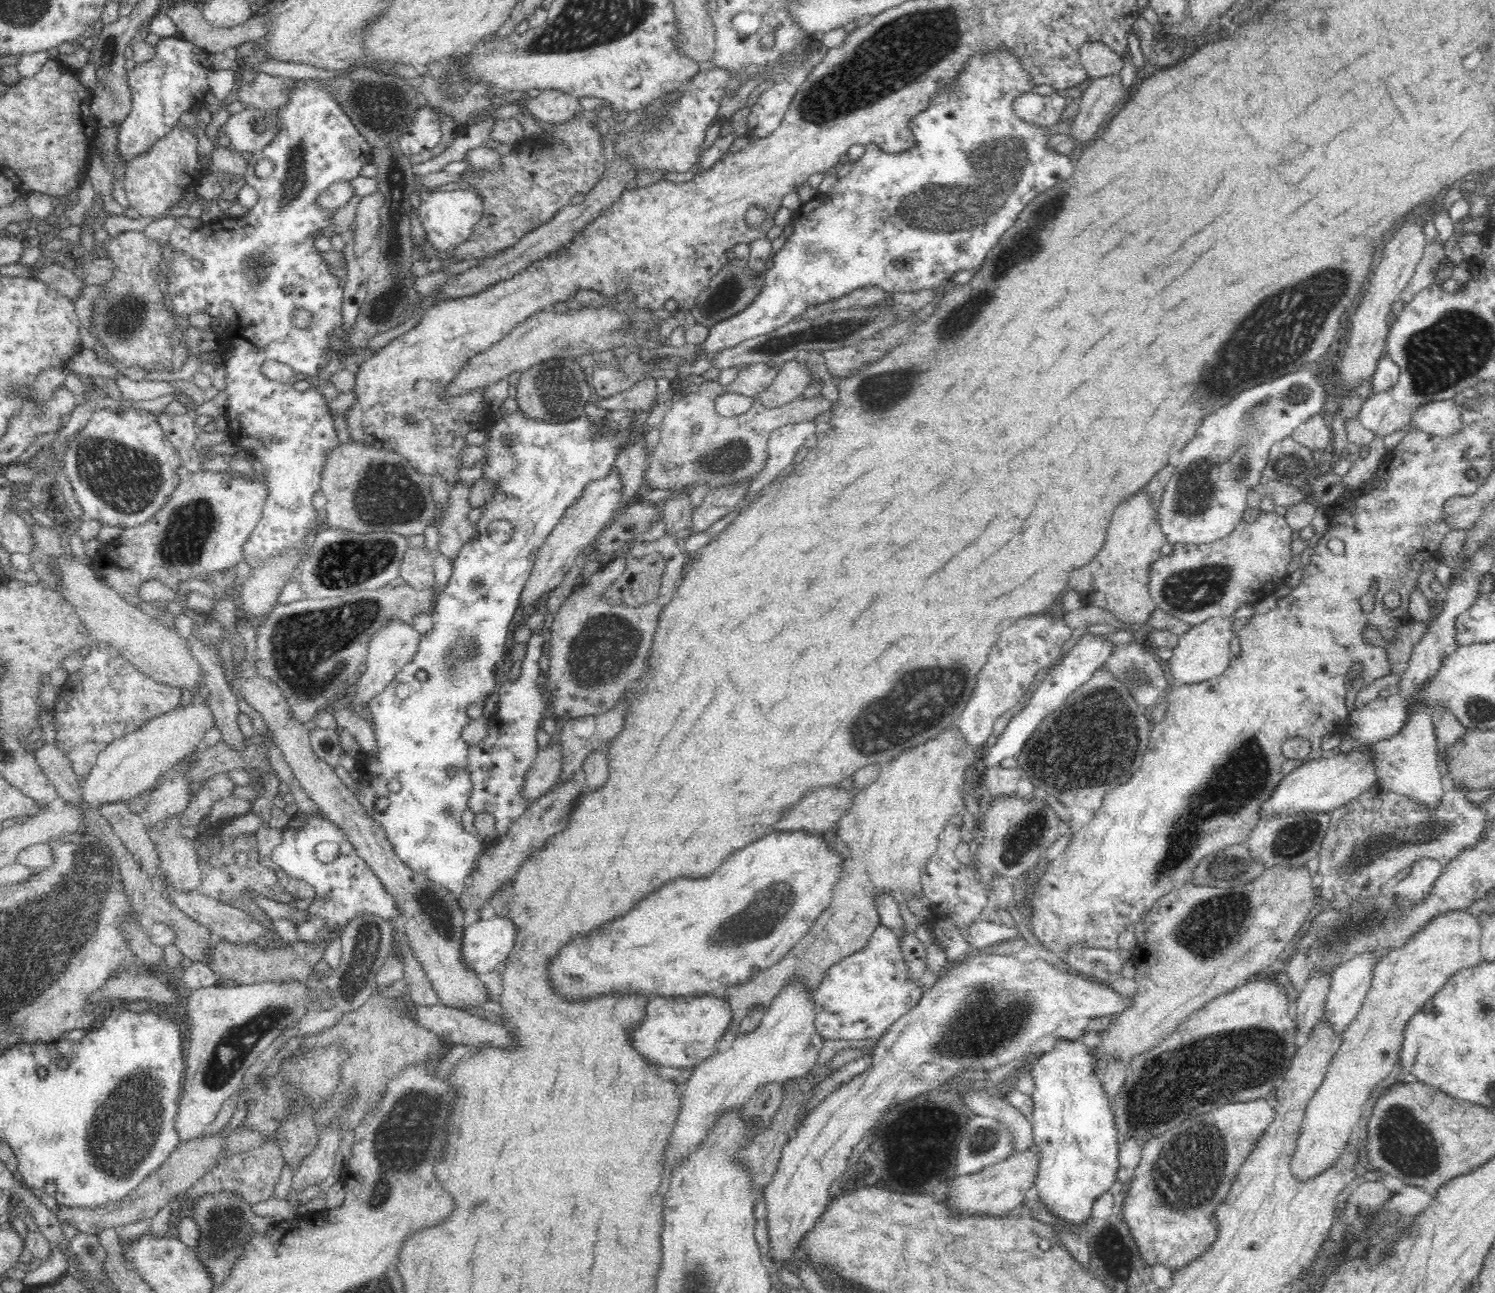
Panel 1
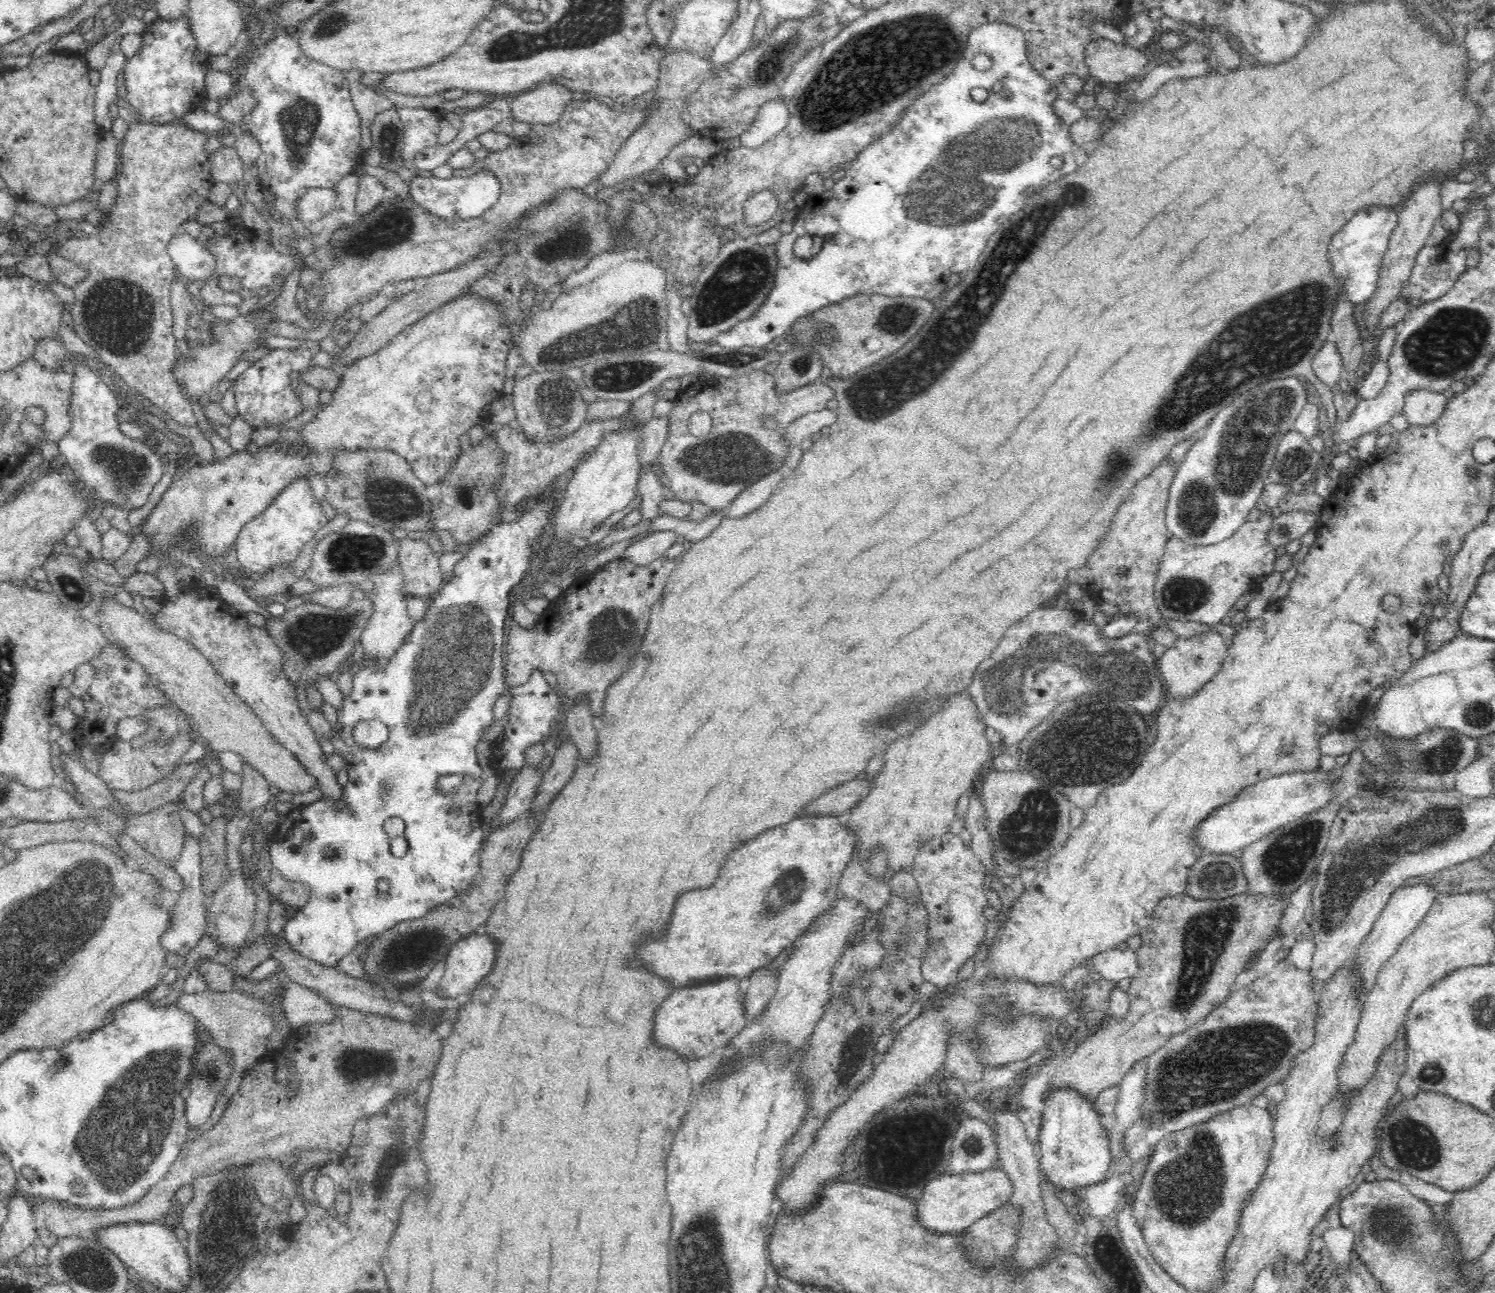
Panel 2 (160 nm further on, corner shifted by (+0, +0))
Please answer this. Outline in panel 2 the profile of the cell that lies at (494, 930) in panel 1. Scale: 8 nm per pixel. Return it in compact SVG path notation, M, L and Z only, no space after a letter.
M476 932L456 943L446 958L438 996L456 999L459 993L472 991L492 970L496 948L496 939L488 934L478 936Z

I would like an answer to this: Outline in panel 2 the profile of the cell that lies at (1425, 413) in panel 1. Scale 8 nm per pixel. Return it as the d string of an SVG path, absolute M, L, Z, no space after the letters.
M1414 390L1406 395L1403 415L1414 426L1431 426L1446 410L1448 398L1430 390Z

